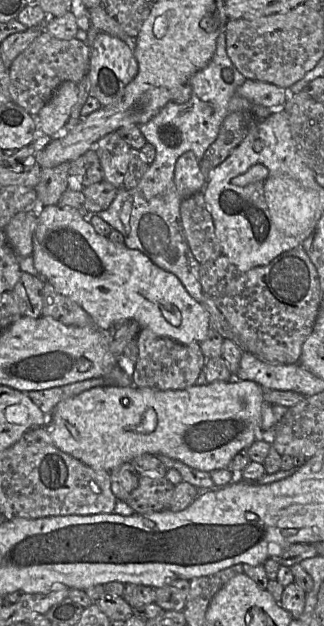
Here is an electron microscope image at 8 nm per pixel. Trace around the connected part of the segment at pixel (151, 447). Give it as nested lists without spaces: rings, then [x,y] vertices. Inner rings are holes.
[[[232,379],[230,381],[207,383],[206,385],[193,385],[182,390],[157,390],[138,386],[97,386],[82,392],[81,394],[61,401],[49,415],[47,425],[33,428],[36,434],[44,441],[54,445],[59,450],[80,460],[84,464],[96,470],[112,472],[123,463],[131,462],[134,458],[149,453],[152,455],[165,455],[181,461],[191,468],[211,472],[218,469],[227,469],[233,457],[247,450],[257,439],[263,438],[261,430],[262,407],[266,403],[263,398],[264,389],[253,381]]]

